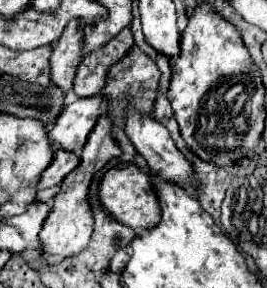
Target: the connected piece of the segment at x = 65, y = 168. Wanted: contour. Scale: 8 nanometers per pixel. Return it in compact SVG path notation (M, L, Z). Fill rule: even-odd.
M65 149L55 151L55 159L53 163L43 171L41 181L39 181L39 189L47 189L47 187L55 187L59 185L77 165L79 165L79 155L77 153L69 153Z

